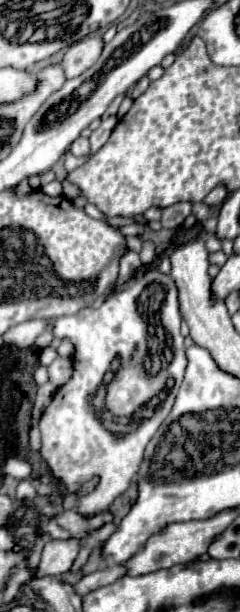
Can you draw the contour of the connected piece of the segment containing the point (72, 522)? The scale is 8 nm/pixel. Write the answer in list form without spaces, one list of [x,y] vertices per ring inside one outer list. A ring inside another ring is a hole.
[[[62,510],[62,514],[56,514],[46,522],[46,532],[50,538],[86,538],[90,530],[110,520],[110,512],[102,512],[94,518],[82,518],[74,510]]]

